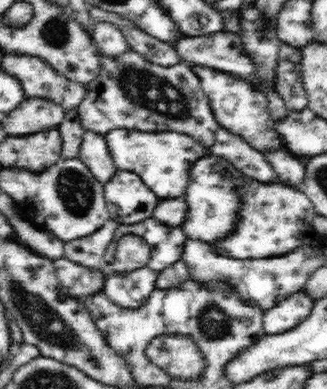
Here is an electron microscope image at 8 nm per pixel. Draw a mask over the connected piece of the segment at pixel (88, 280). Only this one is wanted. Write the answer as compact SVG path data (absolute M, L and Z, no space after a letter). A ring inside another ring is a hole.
M65 257L54 260L54 270L59 279L59 289L64 296L82 299L103 292L106 276L102 270L69 262Z

